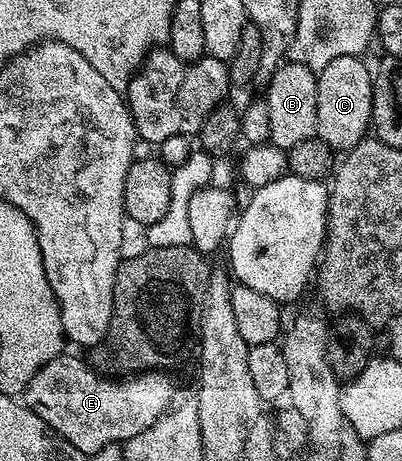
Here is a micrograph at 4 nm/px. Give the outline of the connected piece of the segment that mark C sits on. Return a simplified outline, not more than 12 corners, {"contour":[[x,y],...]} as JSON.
{"contour":[[339,56],[317,74],[317,137],[354,150],[373,121],[373,75]]}

